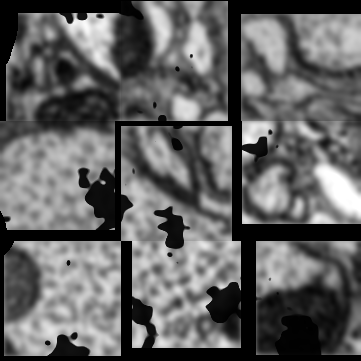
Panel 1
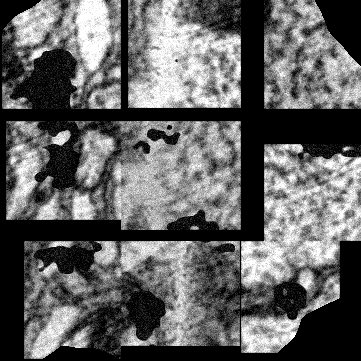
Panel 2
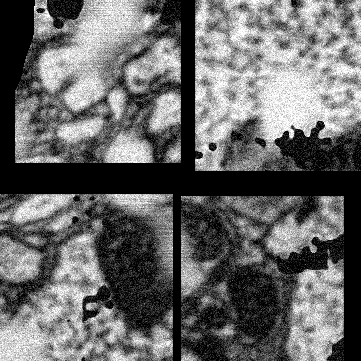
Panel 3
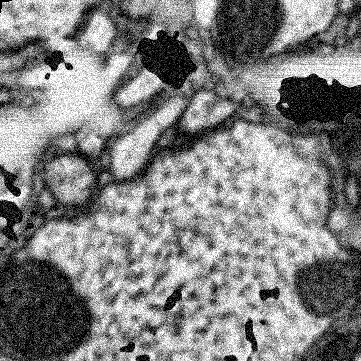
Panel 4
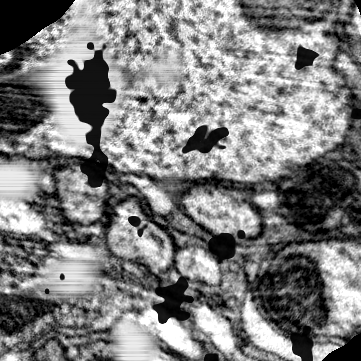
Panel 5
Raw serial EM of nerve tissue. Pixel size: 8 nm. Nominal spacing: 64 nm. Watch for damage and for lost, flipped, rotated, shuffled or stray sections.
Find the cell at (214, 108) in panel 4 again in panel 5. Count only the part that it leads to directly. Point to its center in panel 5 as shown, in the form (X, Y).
(230, 215)

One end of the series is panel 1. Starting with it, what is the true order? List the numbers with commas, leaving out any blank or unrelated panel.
1, 5, 3, 2, 4

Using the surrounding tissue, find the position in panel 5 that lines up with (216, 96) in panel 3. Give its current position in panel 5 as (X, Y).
(252, 70)

